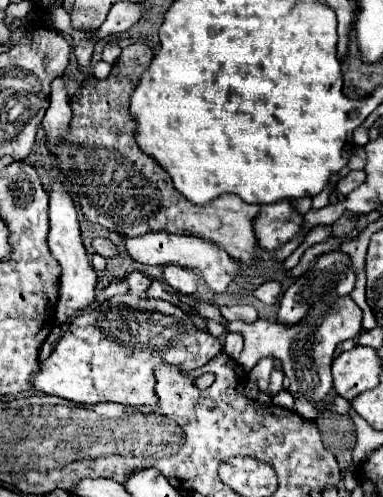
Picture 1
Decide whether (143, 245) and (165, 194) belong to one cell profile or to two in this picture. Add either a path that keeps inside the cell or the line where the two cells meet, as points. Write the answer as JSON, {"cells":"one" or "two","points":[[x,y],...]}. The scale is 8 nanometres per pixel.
{"cells":"two","points":[[126,237],[144,236],[154,231],[193,235],[213,241],[227,250],[227,252]]}

